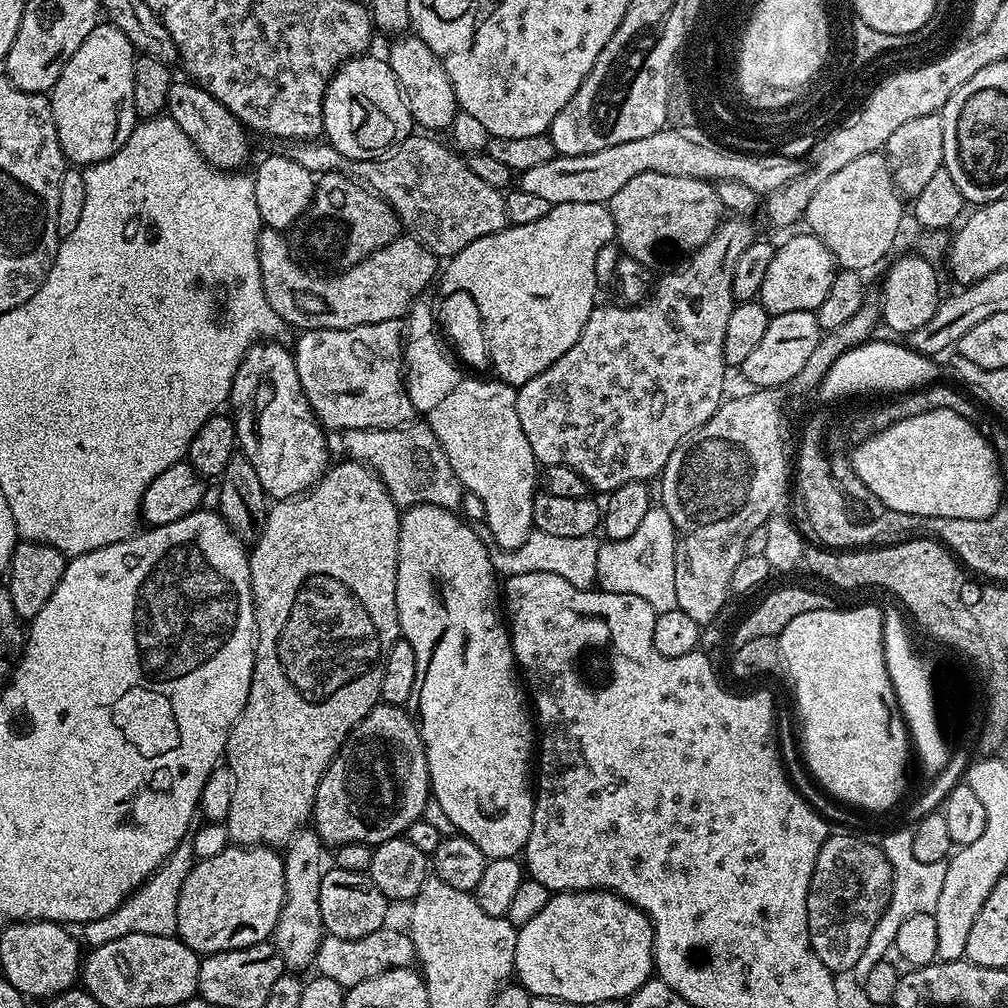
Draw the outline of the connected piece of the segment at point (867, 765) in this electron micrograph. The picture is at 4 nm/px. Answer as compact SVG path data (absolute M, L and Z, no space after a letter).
M864 604L845 612L820 609L802 613L782 630L778 639L780 659L783 667L788 667L788 676L796 691L796 708L804 727L804 760L813 778L830 795L856 808L884 812L894 807L904 792L904 767L908 764L908 754L910 758L910 737L887 674L881 609Z

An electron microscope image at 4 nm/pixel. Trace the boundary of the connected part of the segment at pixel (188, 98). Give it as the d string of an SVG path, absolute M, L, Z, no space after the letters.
M187 78L177 79L170 86L166 112L174 122L178 122L178 126L182 126L186 138L190 138L190 142L194 142L197 150L216 168L240 170L245 167L249 133L240 119L226 110L226 106L222 106L222 102L218 102L218 98L214 98L205 88Z

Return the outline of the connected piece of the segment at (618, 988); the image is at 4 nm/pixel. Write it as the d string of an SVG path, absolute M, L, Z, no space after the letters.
M557 892L534 918L518 928L514 976L532 996L582 1002L585 1006L590 1002L627 1001L654 976L652 922L644 911L615 892Z

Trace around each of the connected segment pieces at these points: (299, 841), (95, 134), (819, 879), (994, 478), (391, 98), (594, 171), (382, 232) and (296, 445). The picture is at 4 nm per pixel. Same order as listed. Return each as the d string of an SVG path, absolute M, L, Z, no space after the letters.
M301 830L283 849L286 894L280 917L276 923L274 943L282 954L284 967L288 970L313 967L318 946L324 941L322 906L318 906L318 894L322 890L322 878L326 871L324 864L326 845L315 830Z
M107 22L97 23L90 34L86 34L82 46L70 54L70 62L62 66L62 74L58 74L58 82L54 82L50 99L52 101L52 117L54 126L58 130L58 142L64 151L65 161L76 166L97 164L122 150L126 146L126 138L136 129L138 117L134 106L134 66L137 51L133 48L130 38L122 34Z
M844 832L838 836L830 834L825 838L822 850L818 850L806 898L810 946L814 954L822 958L822 966L826 966L834 974L852 969L854 962L858 962L858 957L862 955L862 950L866 950L866 942L870 942L870 933L874 926L878 926L878 918L890 902L891 893L892 867L879 843L867 844L866 841L859 840L856 836L847 836Z
M955 407L942 408L938 410L926 410L925 413L917 414L912 418L904 418L902 421L894 422L889 428L880 432L873 432L867 438L861 439L861 444L851 449L850 457L852 469L857 472L858 478L865 483L871 494L877 501L881 500L883 507L887 510L898 510L902 514L922 514L923 516L941 516L942 518L990 518L995 512L1001 511L1000 491L1004 484L1000 481L1001 465L998 463L998 452L992 444L963 416Z
M373 54L354 56L335 74L324 92L323 135L347 160L374 160L396 147L413 131L408 103L394 78L387 59Z
M676 131L663 132L658 136L652 136L648 140L635 140L634 142L622 142L618 146L610 146L606 150L598 150L581 156L553 156L550 162L542 162L542 166L534 166L530 170L519 173L518 186L529 194L538 198L546 198L551 204L565 204L566 202L594 202L607 205L608 201L630 182L630 178L638 178L643 172L657 172L658 174L670 174L671 176L685 176L686 178L698 178L709 182L723 182L733 180L742 182L742 186L750 186L758 194L776 192L782 186L799 176L802 164L799 159L778 155L753 155L751 152L736 151L724 145L712 145L700 136L700 132Z
M326 172L316 180L316 191L312 194L312 229L308 232L308 248L324 264L329 264L329 269L343 270L361 264L367 256L382 250L390 242L394 242L402 234L401 225L398 223L396 213L381 196L364 187L342 172Z
M257 342L252 345L234 374L230 397L239 451L248 459L250 466L254 466L258 482L262 482L264 491L273 501L290 500L307 493L330 467L328 440L324 437L326 432L312 413L310 402L302 390L302 382L298 382L295 355L276 343L280 342Z

